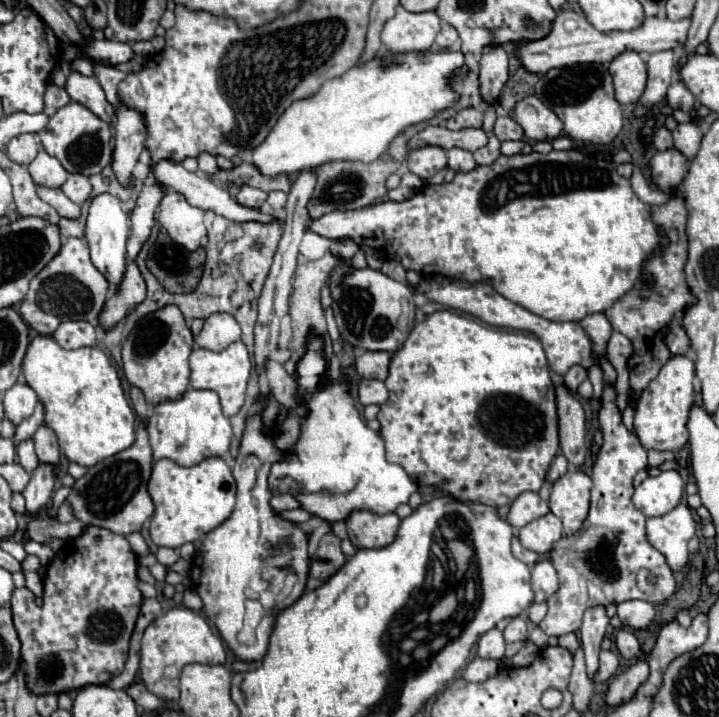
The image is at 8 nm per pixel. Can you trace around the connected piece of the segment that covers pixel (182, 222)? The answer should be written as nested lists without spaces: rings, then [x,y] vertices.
[[[177,192],[163,196],[157,220],[167,230],[167,234],[187,250],[197,250],[207,234],[203,224],[203,210],[191,206]]]

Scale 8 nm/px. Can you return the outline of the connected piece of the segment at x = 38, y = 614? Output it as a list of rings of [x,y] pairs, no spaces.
[[[87,526],[81,536],[67,540],[47,564],[43,576],[43,608],[35,604],[35,594],[27,586],[15,588],[11,610],[21,640],[21,668],[27,690],[35,696],[61,694],[93,684],[107,684],[117,676],[125,666],[129,640],[143,602],[137,584],[137,556],[131,550],[129,540],[107,528]]]

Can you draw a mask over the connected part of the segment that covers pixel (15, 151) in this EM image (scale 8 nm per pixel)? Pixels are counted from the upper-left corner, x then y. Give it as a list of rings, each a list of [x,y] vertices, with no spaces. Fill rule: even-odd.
[[[21,134],[15,136],[9,144],[7,144],[7,156],[17,162],[17,164],[29,164],[39,152],[35,134]]]

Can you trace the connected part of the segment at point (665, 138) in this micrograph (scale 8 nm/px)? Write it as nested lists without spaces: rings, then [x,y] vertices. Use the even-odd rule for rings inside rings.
[[[665,126],[657,128],[657,132],[655,132],[655,136],[653,136],[653,146],[655,146],[657,150],[667,150],[667,148],[673,146],[671,132],[669,132]]]

